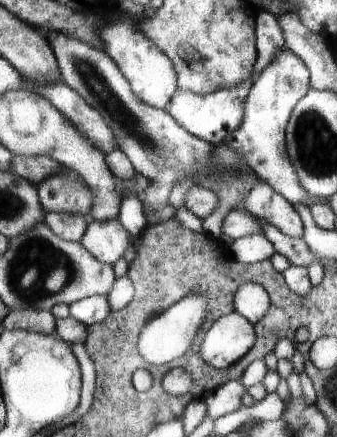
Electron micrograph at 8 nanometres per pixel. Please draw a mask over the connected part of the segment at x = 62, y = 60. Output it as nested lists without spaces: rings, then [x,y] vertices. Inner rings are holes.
[[[36,27],[54,52],[62,71],[63,81],[74,91],[79,92],[90,107],[105,119],[111,127],[119,149],[128,157],[136,172],[150,181],[150,186],[142,193],[143,209],[146,212],[159,212],[164,209],[172,187],[185,175],[199,171],[204,184],[200,187],[214,191],[219,197],[219,205],[206,219],[203,219],[204,231],[215,240],[221,239],[222,230],[217,228],[223,217],[258,183],[264,182],[254,174],[234,176],[233,174],[214,174],[211,171],[213,145],[190,135],[176,120],[163,109],[144,103],[135,93],[117,63],[102,49],[73,38],[64,32],[47,32]]]

